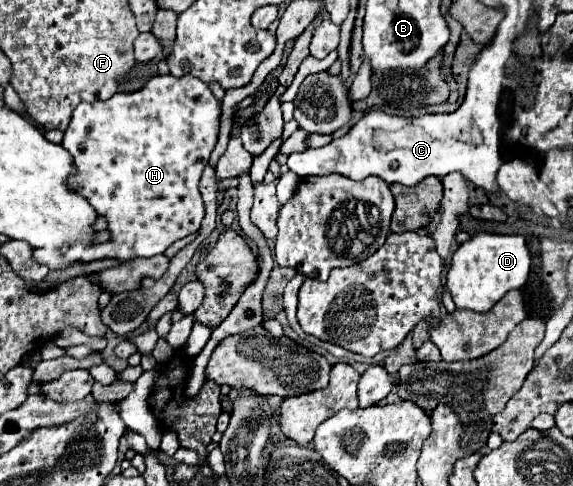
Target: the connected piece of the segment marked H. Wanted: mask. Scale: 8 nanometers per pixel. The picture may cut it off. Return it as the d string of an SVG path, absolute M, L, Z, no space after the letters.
M157 75L157 77L149 79L147 85L143 89L139 89L139 91L115 93L111 99L99 101L99 103L79 103L75 107L73 115L71 115L71 121L69 121L69 127L65 131L61 147L65 147L71 153L73 163L75 163L75 179L71 179L71 183L79 183L79 191L83 191L85 199L89 199L89 203L95 207L97 215L107 217L107 225L109 225L109 231L111 231L111 241L99 245L97 255L91 255L91 257L83 257L83 255L75 255L75 253L71 257L69 251L57 253L57 251L51 251L51 249L33 249L33 261L43 263L49 269L59 269L59 267L67 267L67 265L71 265L75 261L93 261L93 259L103 259L103 257L117 257L119 261L129 261L129 259L135 259L135 257L153 257L153 255L163 253L177 239L183 239L189 233L199 231L201 219L205 215L201 193L199 193L199 177L201 177L201 171L207 165L209 155L211 155L211 151L213 151L213 147L217 143L217 135L219 135L219 105L217 105L217 99L209 91L207 83L203 83L203 81L199 81L197 77L191 77L191 75L185 75L185 77Z

